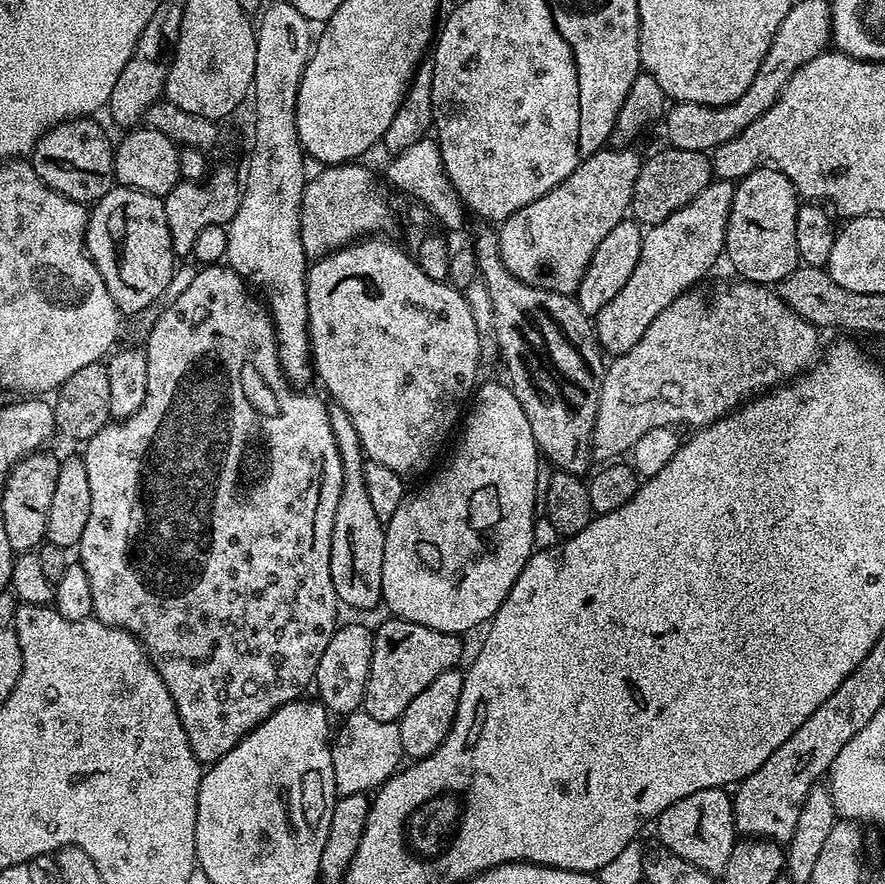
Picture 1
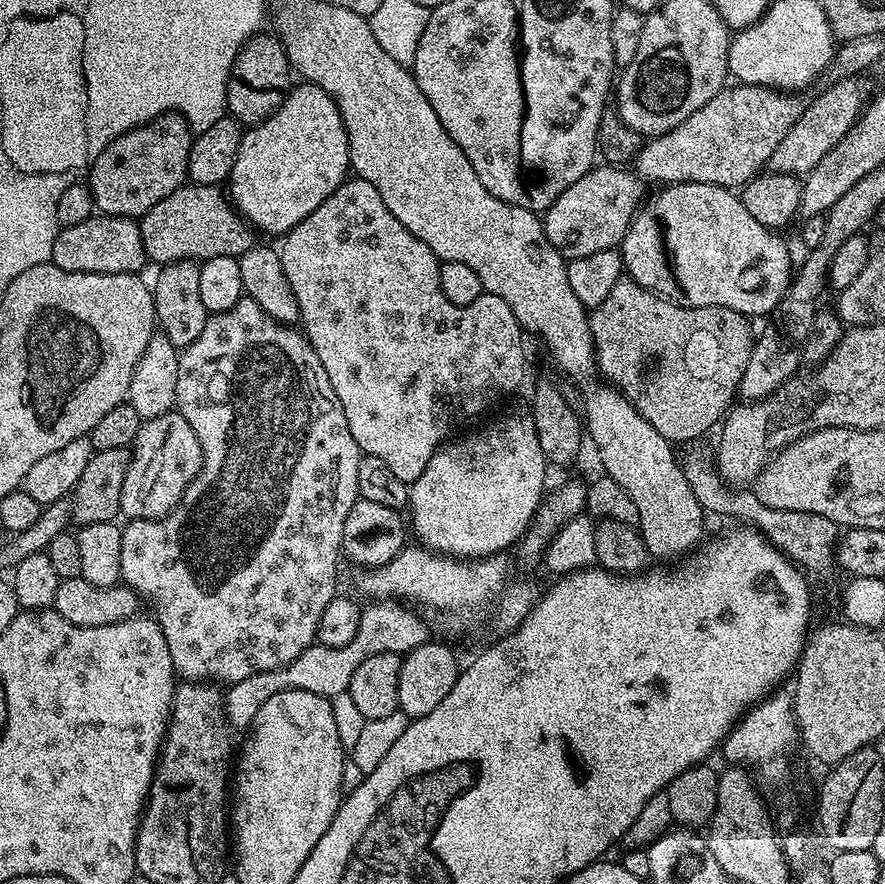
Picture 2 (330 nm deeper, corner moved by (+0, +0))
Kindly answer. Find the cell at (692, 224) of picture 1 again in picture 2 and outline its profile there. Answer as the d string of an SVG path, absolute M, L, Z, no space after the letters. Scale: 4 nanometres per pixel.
M860 78L850 80L840 80L837 84L825 87L824 93L816 101L809 103L804 112L790 126L790 134L778 142L778 150L770 154L766 165L769 172L781 172L790 174L797 178L803 178L830 154L830 150L854 127L856 121L860 119L861 112L866 107L866 95L864 96L864 84Z

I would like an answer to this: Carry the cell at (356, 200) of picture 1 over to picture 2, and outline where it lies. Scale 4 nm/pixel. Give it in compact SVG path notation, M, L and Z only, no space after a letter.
M184 183L174 194L166 194L158 206L150 206L138 223L145 257L156 266L176 264L179 260L203 262L219 256L238 258L258 244L252 225L236 211L225 189L215 184Z

